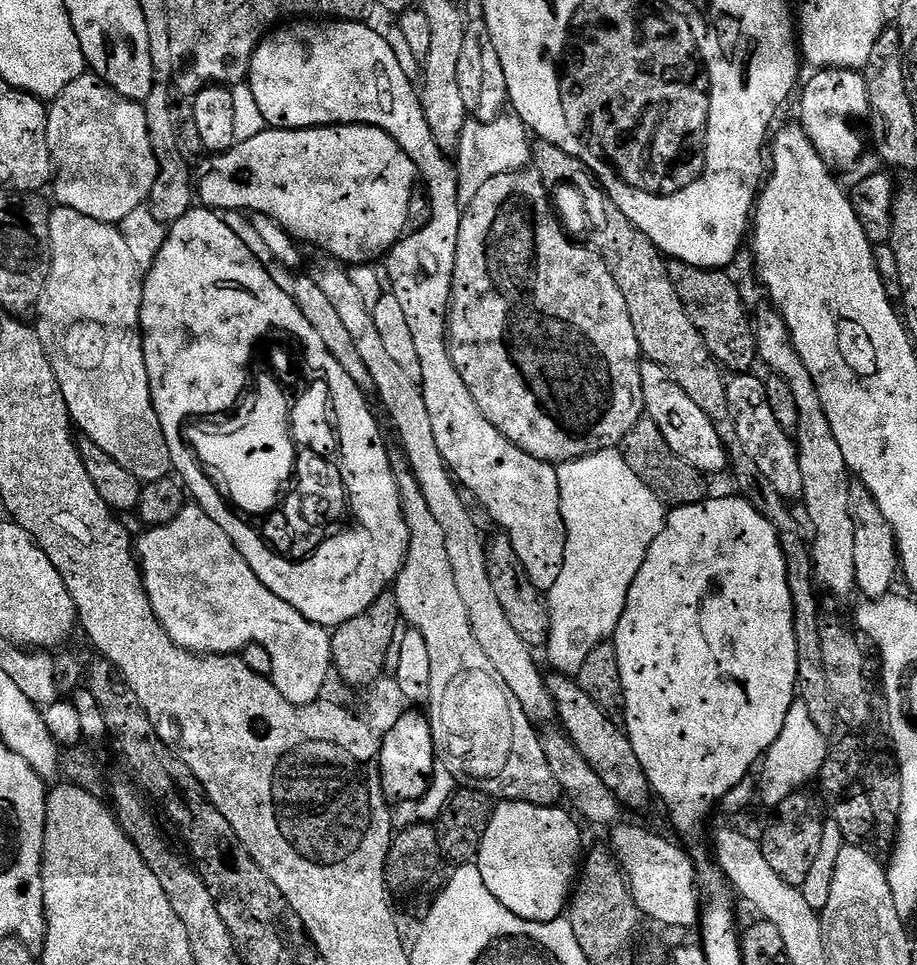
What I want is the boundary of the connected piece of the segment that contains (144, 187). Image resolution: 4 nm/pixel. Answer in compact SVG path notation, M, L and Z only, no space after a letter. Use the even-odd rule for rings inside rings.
M94 74L79 76L51 101L48 110L48 149L52 155L57 205L78 210L78 214L86 214L86 218L94 218L103 224L120 226L126 217L134 214L134 210L149 203L160 167L154 158L154 146L150 146L144 105L127 100Z

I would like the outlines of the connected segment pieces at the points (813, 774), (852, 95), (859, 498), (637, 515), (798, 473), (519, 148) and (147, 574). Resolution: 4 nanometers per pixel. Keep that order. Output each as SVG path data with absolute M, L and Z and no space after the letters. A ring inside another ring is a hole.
M799 698L792 701L790 714L786 714L786 722L782 726L782 734L768 747L768 751L762 760L764 768L764 781L761 779L758 784L758 796L768 810L776 809L786 798L790 798L798 790L805 787L807 780L817 779L821 757L812 756L820 748L822 737L819 730L812 726L809 711L806 704Z
M822 68L811 74L804 93L803 88L799 93L799 125L828 168L851 170L866 151L866 121L871 113L866 82L859 71L848 68Z
M859 482L849 483L850 519L854 522L854 570L856 571L856 588L860 596L870 600L880 600L893 591L892 583L898 580L898 553L896 550L896 532L886 522L878 502Z
M616 450L595 452L593 456L583 456L581 460L572 460L556 468L560 487L560 505L562 518L568 531L566 554L562 574L558 582L546 593L550 610L550 630L546 653L555 671L562 676L575 677L586 662L586 654L594 646L611 641L616 634L616 627L622 618L630 586L642 570L642 562L658 534L664 528L666 507L642 482L638 474L627 466L621 453Z
M736 374L728 380L728 401L730 402L730 418L734 418L734 430L738 430L738 438L754 458L758 470L770 478L774 490L789 502L799 501L803 497L802 466L798 466L796 457L796 441L782 426L778 426L778 418L774 418L774 410L770 410L766 398L766 386L756 374Z
M502 114L497 120L482 122L469 118L462 130L462 142L460 149L454 154L456 171L460 173L458 178L458 202L461 206L467 206L474 202L478 190L503 172L515 172L529 167L532 159L532 144L527 126L514 114Z
M185 506L174 522L142 531L134 540L134 551L140 565L140 577L150 598L158 622L178 646L197 654L205 650L243 650L247 644L266 646L274 662L271 681L291 704L315 705L328 680L332 666L332 637L329 629L307 620L294 606L282 602L250 570L246 558L230 542L226 530L214 522L199 506Z

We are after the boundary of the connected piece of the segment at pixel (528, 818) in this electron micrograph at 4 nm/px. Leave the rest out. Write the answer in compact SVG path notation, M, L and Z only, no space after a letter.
M517 800L497 803L492 809L490 826L482 838L474 863L482 874L482 882L486 882L486 890L490 890L490 894L494 894L494 898L498 898L498 902L502 902L502 906L518 918L526 918L530 922L550 922L565 915L570 893L582 867L582 851L577 817L571 811L563 812L562 809L560 806L547 808Z

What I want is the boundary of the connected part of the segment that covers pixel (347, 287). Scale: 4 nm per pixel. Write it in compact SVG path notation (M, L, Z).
M327 254L317 255L310 275L319 288L330 298L336 307L366 370L370 370L372 388L384 406L385 412L392 419L392 426L400 438L399 447L408 459L412 473L418 486L422 486L422 495L430 505L430 514L434 514L442 535L446 537L446 554L450 557L450 567L454 570L454 582L458 586L458 595L466 602L466 610L470 614L470 626L474 626L474 638L478 638L478 646L494 662L498 674L510 686L514 698L522 702L522 710L532 719L533 724L543 726L547 720L557 719L556 703L548 689L545 673L540 673L536 665L533 649L522 642L520 635L514 630L510 618L506 618L506 610L502 610L502 602L494 595L494 586L490 586L490 574L486 566L488 548L476 520L470 509L464 505L465 497L458 487L452 471L446 466L442 453L438 451L438 441L434 438L434 425L430 423L430 414L426 410L426 398L420 389L419 380L409 376L394 363L394 358L384 347L382 337L378 335L378 326L374 326L372 309L362 298L362 290L350 282L348 268Z

